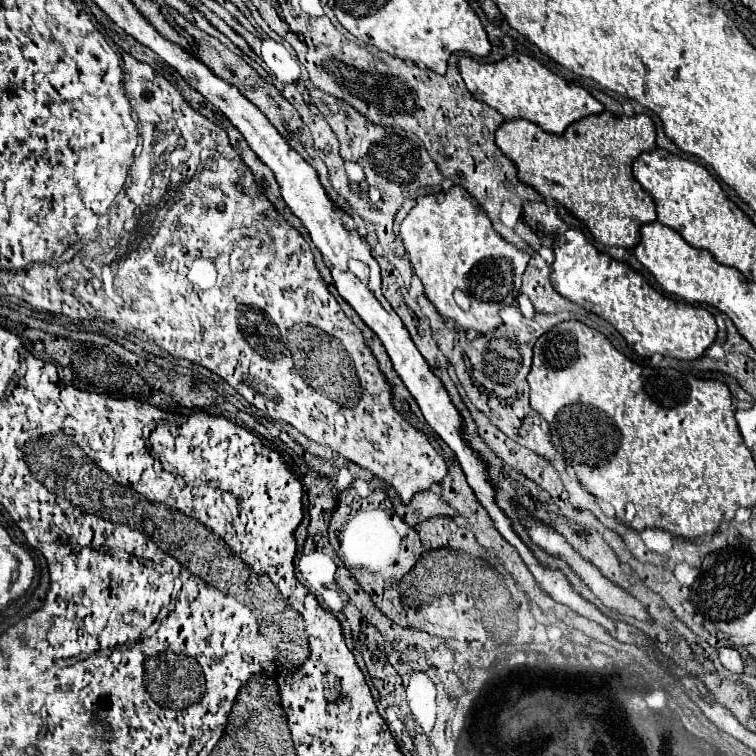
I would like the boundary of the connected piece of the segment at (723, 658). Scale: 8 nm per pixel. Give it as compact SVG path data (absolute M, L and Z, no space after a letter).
M720 646L718 656L720 656L720 662L722 662L728 670L732 670L732 672L736 672L736 674L742 674L742 672L744 672L744 662L742 662L742 658L740 658L740 654L738 654L736 648Z

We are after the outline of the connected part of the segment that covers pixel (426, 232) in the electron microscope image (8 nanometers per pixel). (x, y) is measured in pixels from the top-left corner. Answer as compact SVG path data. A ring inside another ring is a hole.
M454 184L450 190L420 196L416 206L412 206L408 216L402 220L400 236L416 276L424 284L426 298L442 316L452 318L458 324L458 330L476 330L478 334L486 334L502 324L498 310L512 304L520 294L522 274L530 256L528 252L508 244L492 228L488 214L462 186ZM456 288L468 292L472 300L468 312L454 302L452 294Z

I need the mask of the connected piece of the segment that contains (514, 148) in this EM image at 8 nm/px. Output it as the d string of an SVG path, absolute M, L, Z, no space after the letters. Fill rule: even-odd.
M606 110L606 112L602 112L602 114L586 116L586 118L578 120L578 122L574 122L574 124L570 124L570 126L566 128L566 132L560 134L560 136L558 136L558 134L544 132L542 128L538 128L536 124L532 124L532 122L528 122L528 120L506 120L506 122L498 128L498 132L496 132L496 144L498 144L500 150L518 166L518 174L520 174L520 180L522 180L524 184L530 184L532 188L536 188L544 198L554 198L558 204L562 204L564 208L568 208L576 218L580 218L582 222L588 222L590 234L592 234L598 242L602 242L602 244L606 244L606 246L634 248L634 246L640 242L640 228L642 228L644 224L650 224L650 222L656 220L656 208L652 206L652 196L638 184L638 180L636 180L634 174L632 174L632 164L634 164L634 160L636 160L642 152L648 152L648 150L652 150L652 148L656 146L656 128L654 128L652 120L650 120L646 114L624 116L624 114L614 114L614 112L608 112L608 110Z

